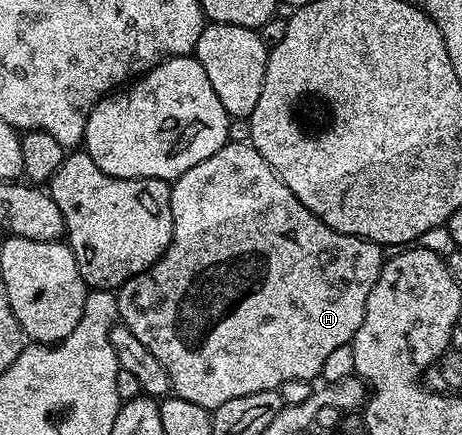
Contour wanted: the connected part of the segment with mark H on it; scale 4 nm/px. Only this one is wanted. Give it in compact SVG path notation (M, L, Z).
M223 144L217 154L209 154L205 162L197 162L193 170L185 170L171 184L171 209L173 210L173 238L165 250L165 254L149 270L137 274L125 281L117 289L119 302L119 320L129 330L133 330L133 338L165 366L165 374L171 379L171 392L185 398L185 402L197 402L197 406L205 406L214 410L221 402L229 402L229 398L241 398L245 394L257 394L261 390L277 390L290 380L314 381L322 373L325 358L337 350L337 346L350 344L357 334L361 322L365 318L369 290L377 282L383 269L383 249L371 240L363 240L360 236L341 234L325 222L318 220L309 209L281 182L281 178L261 158L259 151L250 144Z

